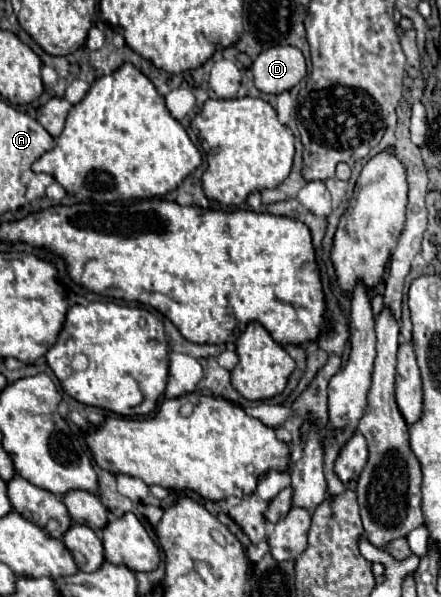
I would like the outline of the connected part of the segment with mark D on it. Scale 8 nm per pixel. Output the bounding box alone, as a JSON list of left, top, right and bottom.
[251,46,307,94]

